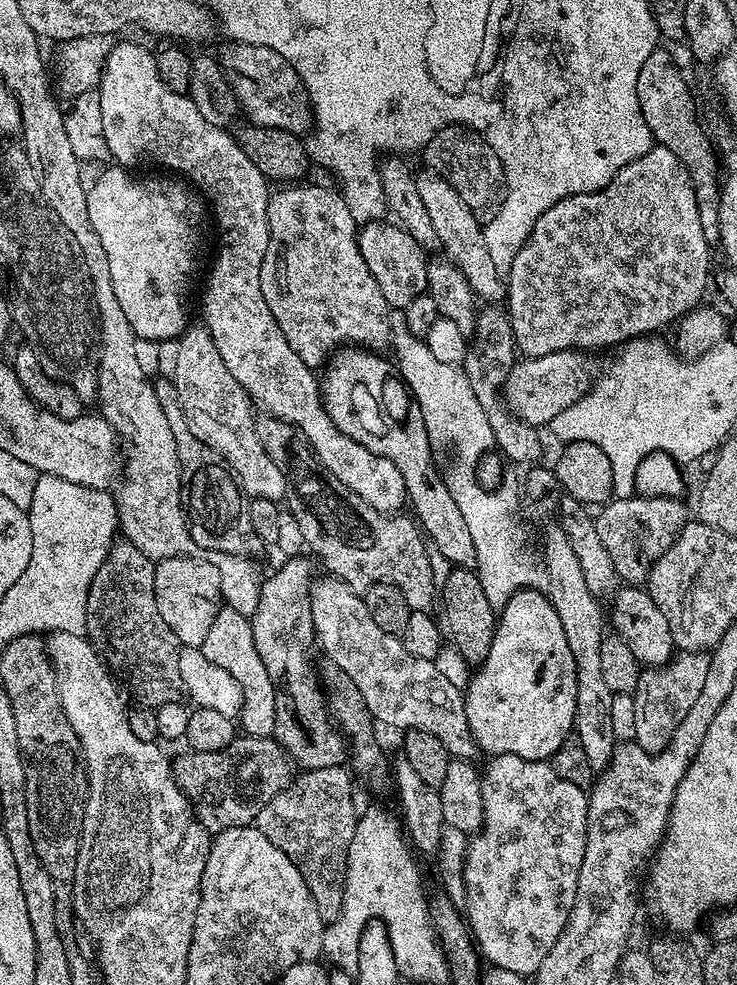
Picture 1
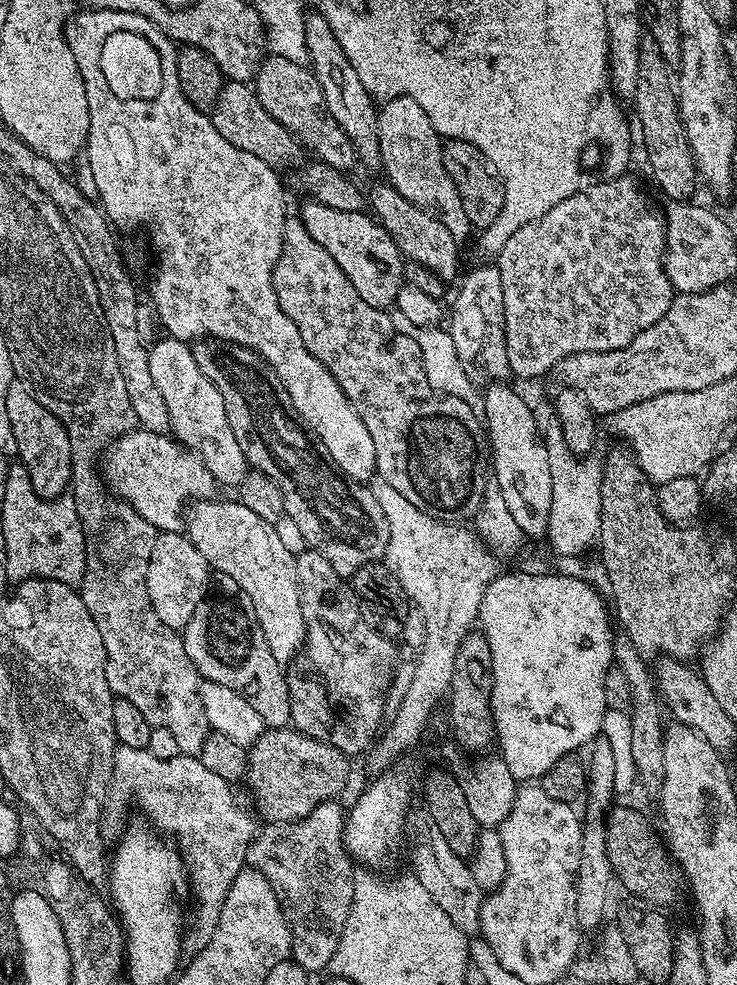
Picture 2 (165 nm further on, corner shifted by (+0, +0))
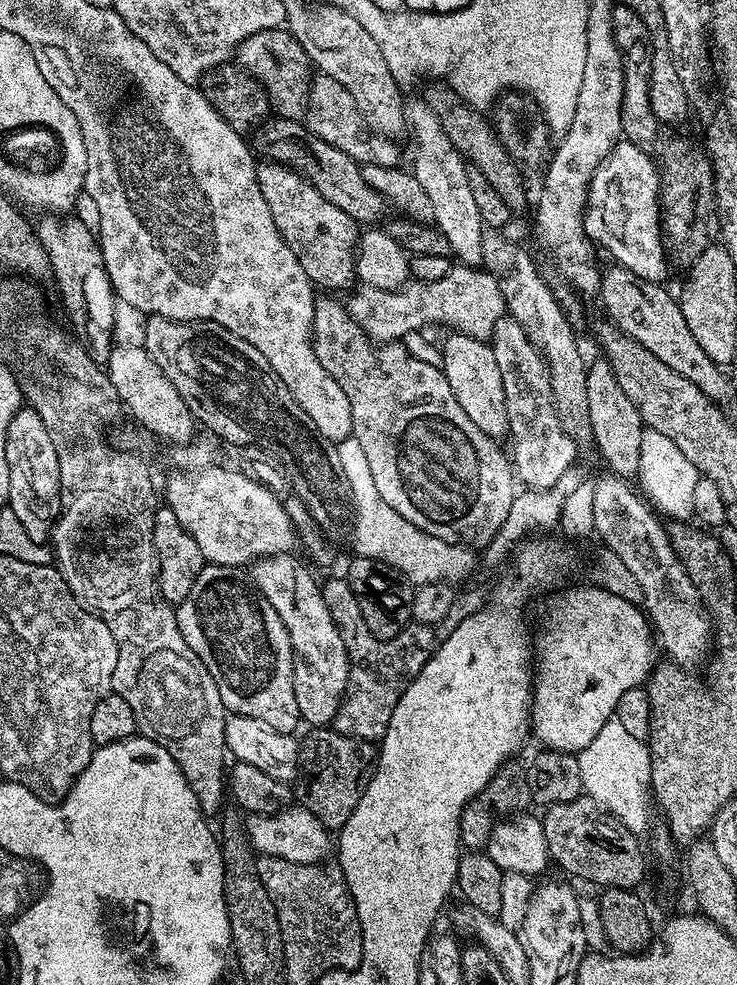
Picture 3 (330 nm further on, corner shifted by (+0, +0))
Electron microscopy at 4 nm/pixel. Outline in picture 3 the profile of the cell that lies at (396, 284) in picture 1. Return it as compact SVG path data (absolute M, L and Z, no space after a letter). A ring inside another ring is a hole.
M260 162L256 165L256 177L258 178L258 186L262 190L262 198L266 198L266 206L270 206L270 214L274 218L274 226L278 226L278 234L282 234L284 241L290 246L290 250L294 250L294 254L298 258L298 262L302 266L302 270L306 270L309 280L313 285L324 287L324 290L332 290L328 288L344 288L351 280L357 279L356 274L356 246L358 243L358 225L355 220L349 218L342 210L338 210L338 206L334 206L330 202L326 202L326 198L322 198L322 194L318 194L318 190L314 190L314 186L310 182L306 182L306 178L299 176L294 170L290 170L281 164L273 164L271 162Z

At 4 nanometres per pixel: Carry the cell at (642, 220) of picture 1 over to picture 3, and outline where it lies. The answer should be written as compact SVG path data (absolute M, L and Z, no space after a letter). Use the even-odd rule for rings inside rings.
M454 264L445 277L438 278L438 282L409 282L394 290L360 286L346 300L346 307L352 320L362 326L362 330L373 342L403 341L404 336L411 331L421 331L423 324L446 324L451 331L488 340L497 322L503 319L506 305L504 295L493 285L485 290L476 290L475 272L471 265Z

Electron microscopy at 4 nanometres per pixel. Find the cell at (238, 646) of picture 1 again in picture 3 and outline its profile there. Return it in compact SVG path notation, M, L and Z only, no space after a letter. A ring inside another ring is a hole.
M205 563L204 569L198 574L198 578L194 578L194 586L190 586L190 594L186 594L184 601L176 608L178 626L182 630L182 638L186 638L186 646L190 646L190 650L194 650L194 654L198 654L198 658L202 658L206 670L210 670L210 678L214 678L214 682L218 686L218 694L229 713L258 718L258 722L266 722L266 726L274 726L274 730L279 732L295 733L296 727L301 727L302 721L298 710L298 698L294 698L294 674L292 673L294 653L290 646L290 634L286 634L286 626L282 626L282 618L278 618L278 610L274 610L274 606L270 606L268 599L256 589L251 575L247 571L244 573L244 571L243 567L231 568L221 564Z

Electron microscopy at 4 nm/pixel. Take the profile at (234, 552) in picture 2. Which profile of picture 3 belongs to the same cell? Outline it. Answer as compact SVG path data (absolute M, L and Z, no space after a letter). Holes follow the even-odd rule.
M296 554L265 556L251 573L253 584L278 610L294 653L294 698L298 698L301 721L308 726L328 726L336 717L348 688L348 651L342 642L340 627L334 622L324 601L321 585L312 577L313 569Z

